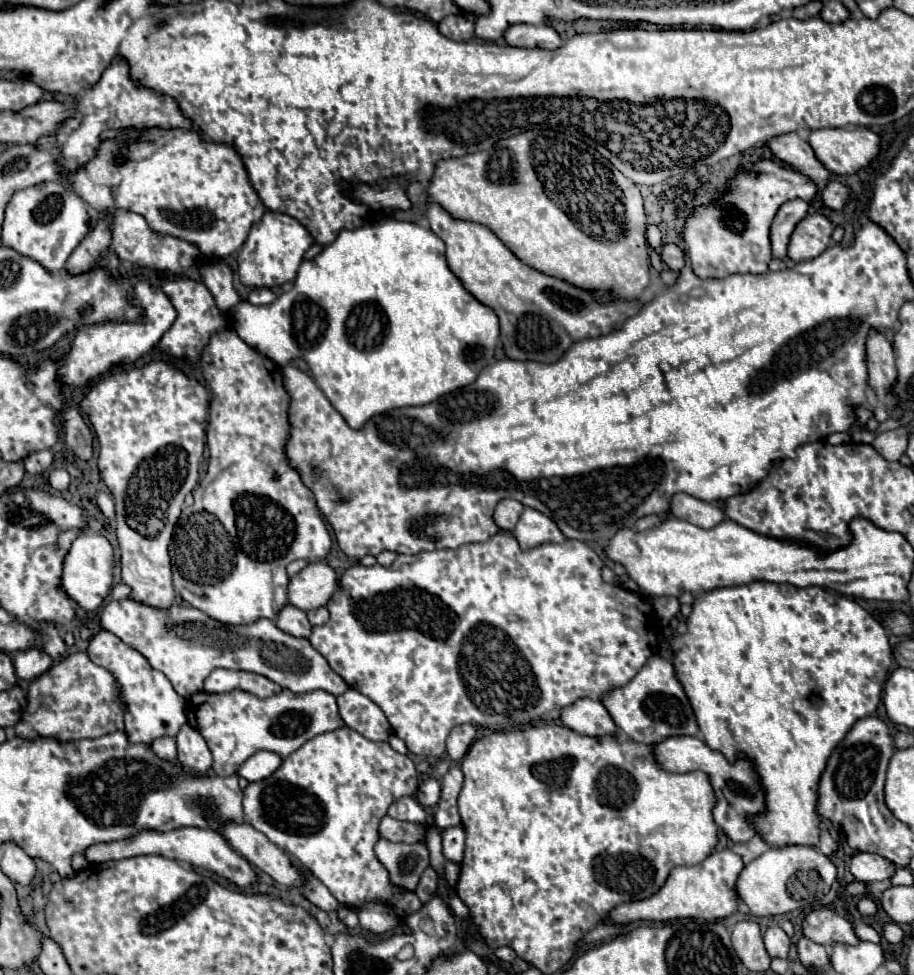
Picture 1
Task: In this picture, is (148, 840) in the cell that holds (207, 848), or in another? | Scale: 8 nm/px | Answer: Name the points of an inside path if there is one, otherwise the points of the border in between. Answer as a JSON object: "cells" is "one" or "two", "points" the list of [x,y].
{"cells":"one","points":[[172,840]]}

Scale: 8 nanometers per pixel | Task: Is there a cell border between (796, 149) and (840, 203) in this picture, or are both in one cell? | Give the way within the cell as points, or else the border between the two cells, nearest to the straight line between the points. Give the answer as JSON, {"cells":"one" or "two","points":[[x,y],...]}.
{"cells":"two","points":[[818,193],[822,192],[823,188],[826,188],[826,185],[833,178]]}

